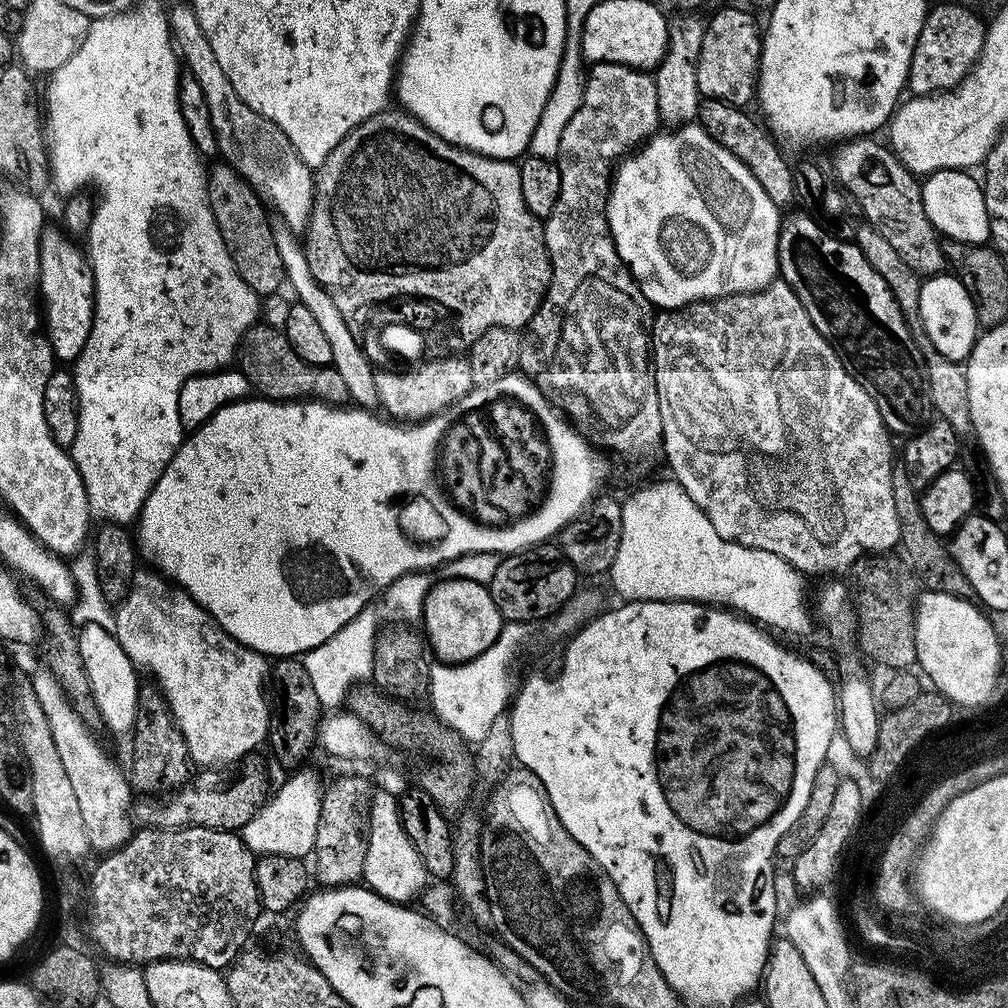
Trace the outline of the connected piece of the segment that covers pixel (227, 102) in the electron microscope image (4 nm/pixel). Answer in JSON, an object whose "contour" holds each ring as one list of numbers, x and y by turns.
{"contour":[[191,3,174,5,168,12,166,23,177,57,182,61,186,71,198,82,198,86,202,86,202,95,206,98,206,106,210,109,210,126,214,126,214,134,218,138,219,155,239,172,251,188,260,193,260,199,266,202,267,207,279,219,286,222,286,226,290,226,297,234,303,233,308,227,312,209,313,169,302,162,300,155,292,149,292,143,286,138,286,134,282,134,282,130,274,126,274,122,250,110,250,106,246,106,246,102,238,98,234,86,230,86,230,78,226,78,226,70,222,70,222,65,218,63,214,49,210,46,210,38,206,38,206,34,202,34,202,26,198,26,196,10]]}

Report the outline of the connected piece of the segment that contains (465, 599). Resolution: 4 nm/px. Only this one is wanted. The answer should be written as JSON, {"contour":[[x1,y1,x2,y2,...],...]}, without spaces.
{"contour":[[441,579,433,583,424,599,423,635,427,647,437,661,446,664,465,664,489,650,496,644,496,639,506,623,504,616,494,606,494,598,488,593,487,587,469,580]]}

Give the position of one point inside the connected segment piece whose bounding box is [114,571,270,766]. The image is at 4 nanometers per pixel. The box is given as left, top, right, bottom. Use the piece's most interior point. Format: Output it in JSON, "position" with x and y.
{"position":[215,687]}

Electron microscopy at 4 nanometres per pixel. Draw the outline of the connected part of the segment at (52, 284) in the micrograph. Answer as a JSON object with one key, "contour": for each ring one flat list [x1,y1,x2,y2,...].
{"contour":[[45,227,40,236,38,296,42,301,42,324,46,329,52,355,60,362,74,362,82,354,86,338,90,338,90,326,96,305,92,268,88,264,85,249,76,244,79,243,59,227]]}

